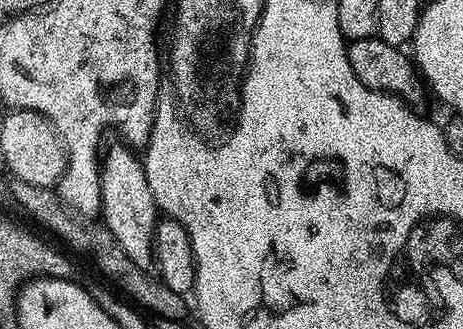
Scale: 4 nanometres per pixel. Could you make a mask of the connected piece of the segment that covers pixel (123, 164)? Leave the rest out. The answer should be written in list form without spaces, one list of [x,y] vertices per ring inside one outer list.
[[[124,142],[104,149],[101,162],[101,210],[103,226],[119,242],[127,258],[135,266],[148,269],[154,263],[153,235],[157,229],[159,209],[147,186],[147,174],[142,157]]]

